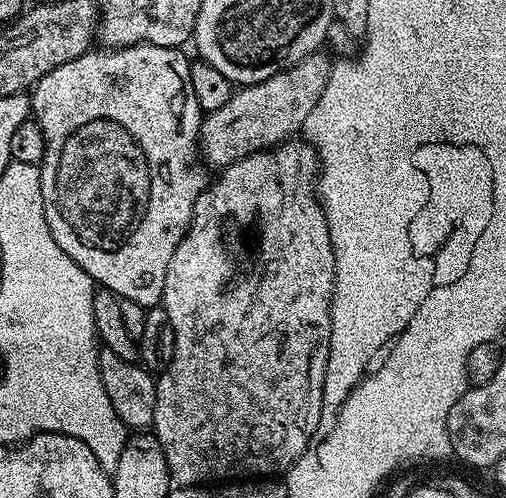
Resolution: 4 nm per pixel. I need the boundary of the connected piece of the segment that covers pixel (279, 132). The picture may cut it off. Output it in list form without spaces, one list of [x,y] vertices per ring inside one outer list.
[[[315,52],[297,62],[295,66],[289,66],[287,70],[276,72],[276,76],[268,76],[268,80],[260,80],[251,86],[235,89],[231,93],[228,104],[209,111],[203,117],[202,129],[198,131],[201,161],[207,167],[225,168],[240,158],[247,158],[255,150],[269,150],[272,146],[279,146],[282,142],[291,141],[297,135],[294,133],[297,130],[299,133],[305,127],[308,115],[312,113],[312,108],[316,108],[316,100],[320,100],[320,96],[328,84],[331,65],[331,59],[325,53]]]

